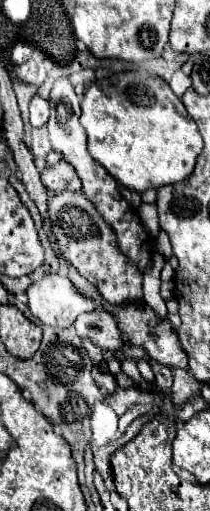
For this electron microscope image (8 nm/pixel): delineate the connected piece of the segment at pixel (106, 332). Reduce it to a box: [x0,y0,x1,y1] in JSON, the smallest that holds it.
[75,307,123,351]

